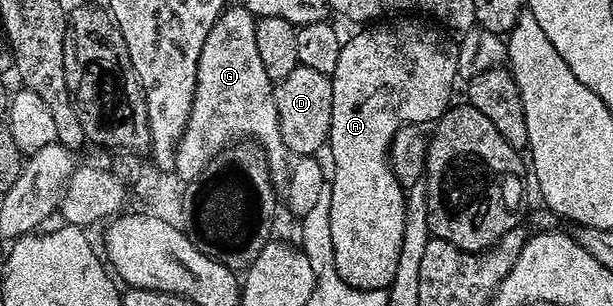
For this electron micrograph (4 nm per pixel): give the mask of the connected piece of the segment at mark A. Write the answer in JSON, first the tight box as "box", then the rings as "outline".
{"box":[327,16,459,290],"outline":[[[413,16],[377,20],[358,30],[361,30],[358,34],[342,41],[339,60],[331,76],[331,128],[327,143],[327,151],[333,157],[329,182],[331,241],[339,276],[356,289],[375,290],[386,289],[392,284],[403,243],[406,191],[389,167],[389,146],[401,126],[425,124],[428,118],[436,120],[449,109],[453,85],[459,82],[456,70],[458,43],[449,39],[444,29]]]}

